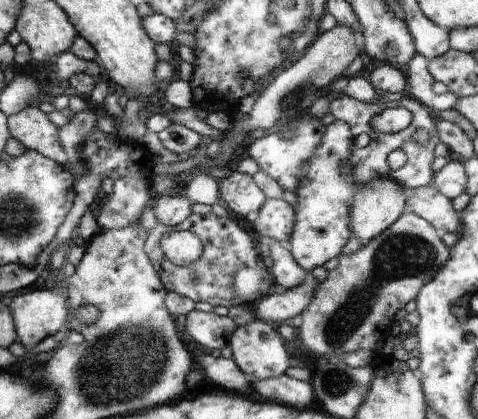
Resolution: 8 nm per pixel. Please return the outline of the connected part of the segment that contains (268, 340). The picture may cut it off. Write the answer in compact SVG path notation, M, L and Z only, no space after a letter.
M258 318L250 324L236 327L230 336L229 345L233 352L232 359L237 367L253 379L282 377L290 366L290 358L286 354L280 334L270 324Z

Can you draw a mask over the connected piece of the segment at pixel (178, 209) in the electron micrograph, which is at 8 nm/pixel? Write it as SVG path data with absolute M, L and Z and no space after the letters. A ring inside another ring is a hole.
M183 192L179 196L157 195L152 209L158 223L174 228L191 216L192 204Z

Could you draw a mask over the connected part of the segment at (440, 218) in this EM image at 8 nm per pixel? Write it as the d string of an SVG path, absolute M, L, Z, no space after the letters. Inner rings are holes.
M433 186L414 190L407 199L407 204L411 213L427 219L440 235L460 232L458 211L452 207L452 201Z

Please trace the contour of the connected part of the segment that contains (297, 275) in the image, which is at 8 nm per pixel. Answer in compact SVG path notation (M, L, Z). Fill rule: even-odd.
M267 240L273 266L270 273L274 276L279 289L288 290L300 286L309 274L296 262L292 253L274 240Z

